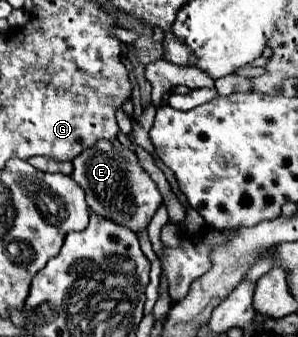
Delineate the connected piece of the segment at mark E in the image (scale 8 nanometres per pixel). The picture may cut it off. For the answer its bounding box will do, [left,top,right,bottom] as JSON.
[72,141,162,233]

